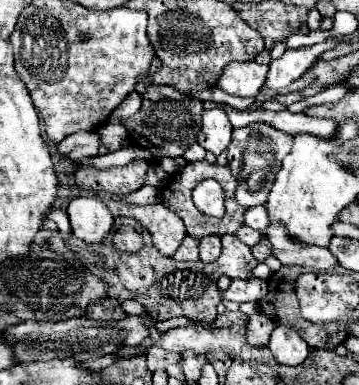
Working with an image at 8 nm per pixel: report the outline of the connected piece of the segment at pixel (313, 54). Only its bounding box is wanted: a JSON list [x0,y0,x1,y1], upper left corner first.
[266,41,336,91]

